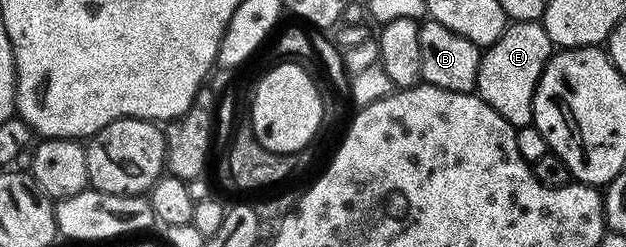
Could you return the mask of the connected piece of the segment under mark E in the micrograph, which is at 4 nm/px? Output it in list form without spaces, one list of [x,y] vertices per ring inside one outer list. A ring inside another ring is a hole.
[[[516,21],[508,24],[501,39],[482,50],[475,84],[477,96],[489,103],[489,107],[493,107],[493,111],[497,111],[497,115],[501,115],[501,119],[511,125],[522,127],[532,124],[537,83],[552,52],[549,35],[539,21]]]

